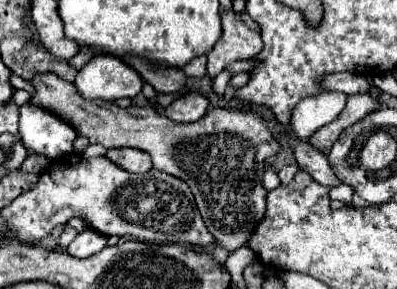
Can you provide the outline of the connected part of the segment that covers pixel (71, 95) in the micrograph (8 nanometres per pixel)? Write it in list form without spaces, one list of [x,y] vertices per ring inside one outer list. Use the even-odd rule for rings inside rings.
[[[36,73],[32,85],[32,103],[70,123],[76,133],[88,137],[90,143],[100,143],[106,149],[144,149],[156,169],[186,181],[196,197],[206,227],[222,247],[234,251],[248,243],[248,237],[266,211],[266,189],[262,187],[264,161],[282,151],[278,133],[268,127],[264,117],[252,111],[240,113],[240,109],[212,107],[202,119],[180,125],[162,117],[152,107],[130,105],[122,109],[108,101],[84,101],[74,83],[56,77],[56,73]]]

